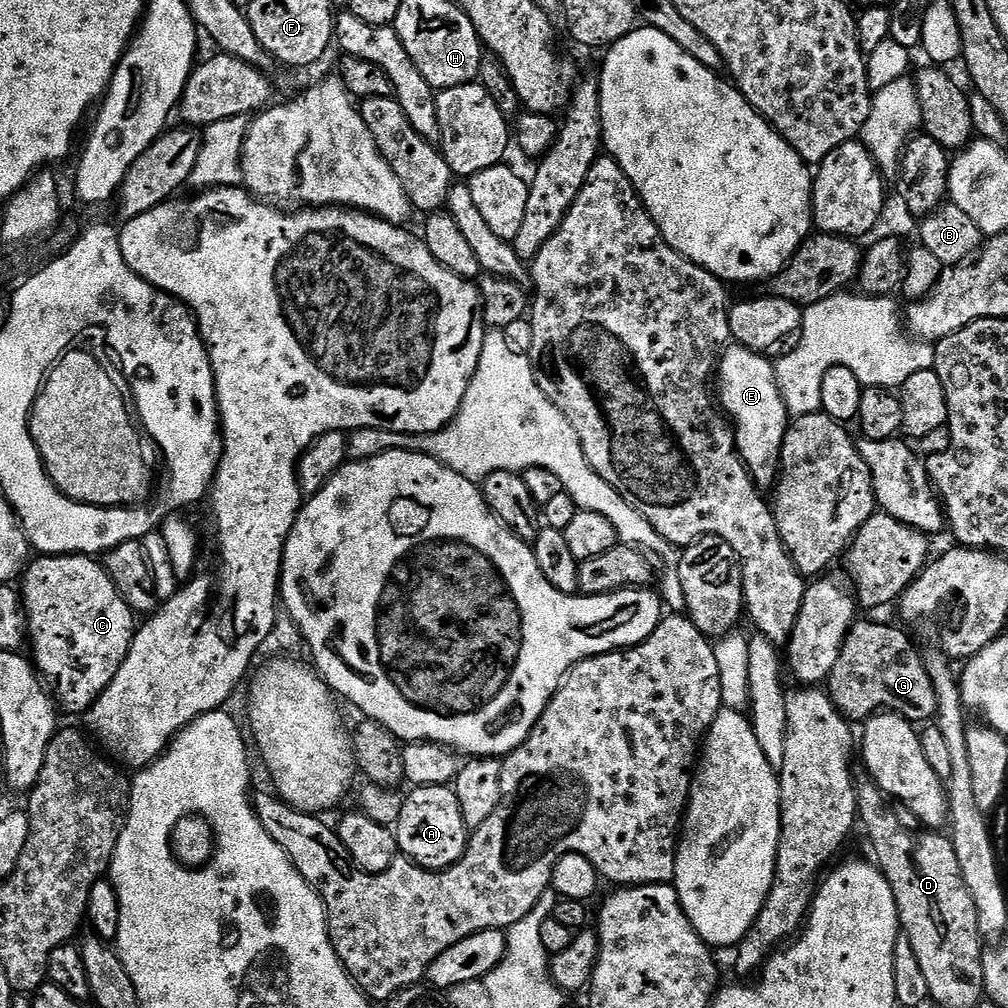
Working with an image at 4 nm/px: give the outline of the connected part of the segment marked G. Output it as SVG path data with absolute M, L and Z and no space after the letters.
M860 618L849 630L848 637L838 654L838 662L834 662L834 670L827 678L826 691L838 706L840 713L850 722L863 722L869 716L875 716L882 711L896 712L913 722L931 721L935 717L938 694L934 694L934 684L930 682L930 674L924 665L921 649L916 649L912 645L911 638L903 632L905 629L900 628L895 628L892 624L879 624L876 620Z

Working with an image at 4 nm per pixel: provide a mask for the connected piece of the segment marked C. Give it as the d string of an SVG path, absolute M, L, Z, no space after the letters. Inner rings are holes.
M43 554L35 558L37 560L33 559L22 573L22 607L26 613L30 648L32 644L30 656L37 673L50 685L51 695L58 701L59 707L63 711L65 708L68 712L83 714L104 693L106 686L110 686L114 674L118 674L132 645L132 637L136 635L138 620L132 607L118 594L110 574L99 559Z

